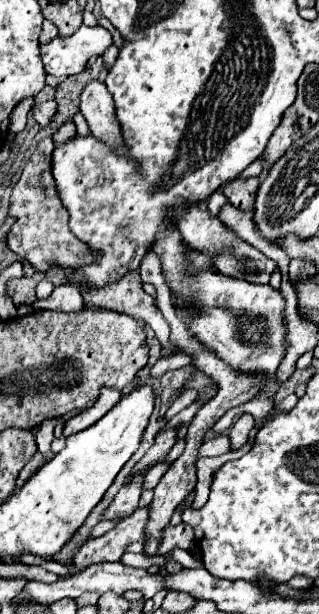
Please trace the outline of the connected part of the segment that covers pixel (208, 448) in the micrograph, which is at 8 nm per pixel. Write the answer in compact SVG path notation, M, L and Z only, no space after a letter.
M216 436L200 446L200 456L220 456L228 452L228 436Z

